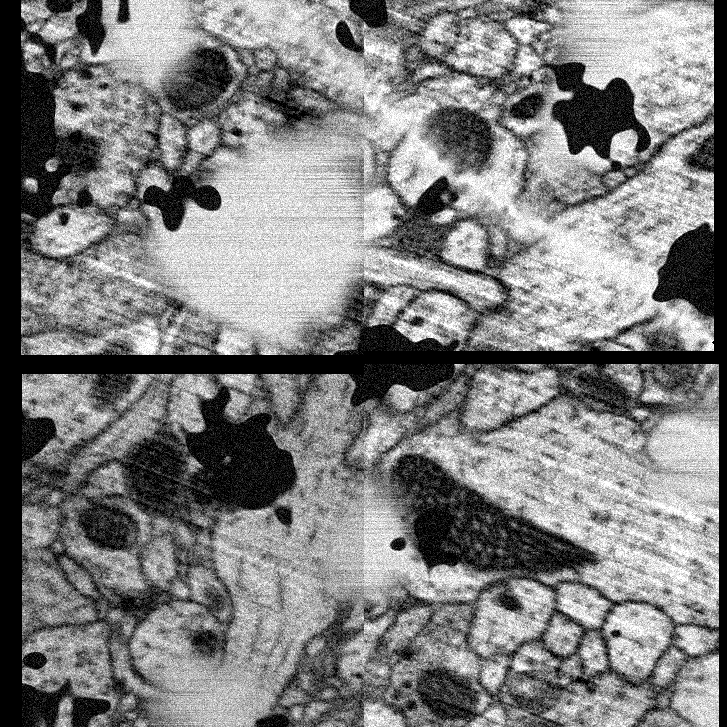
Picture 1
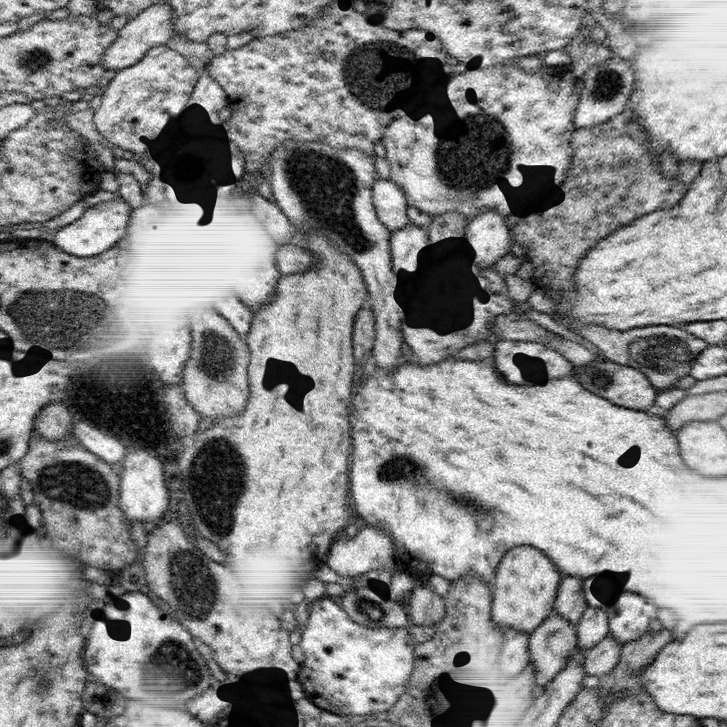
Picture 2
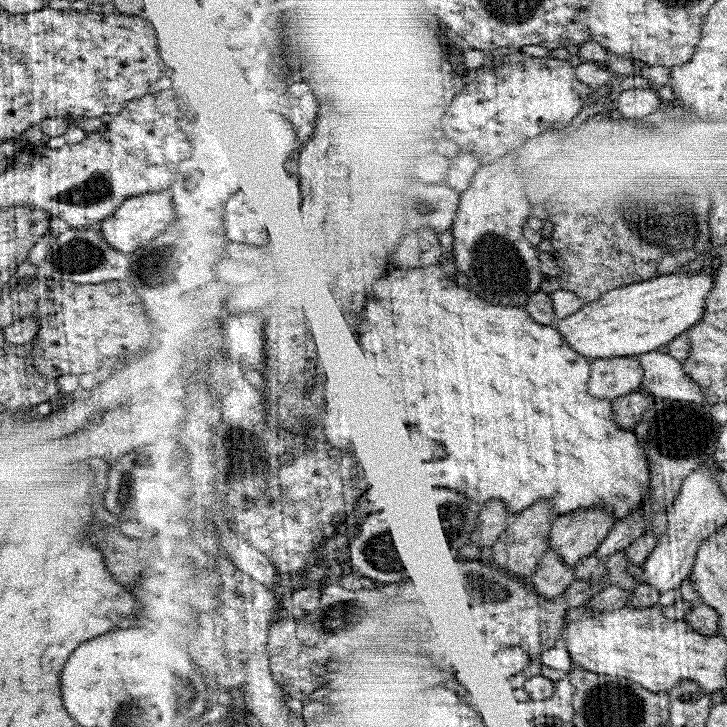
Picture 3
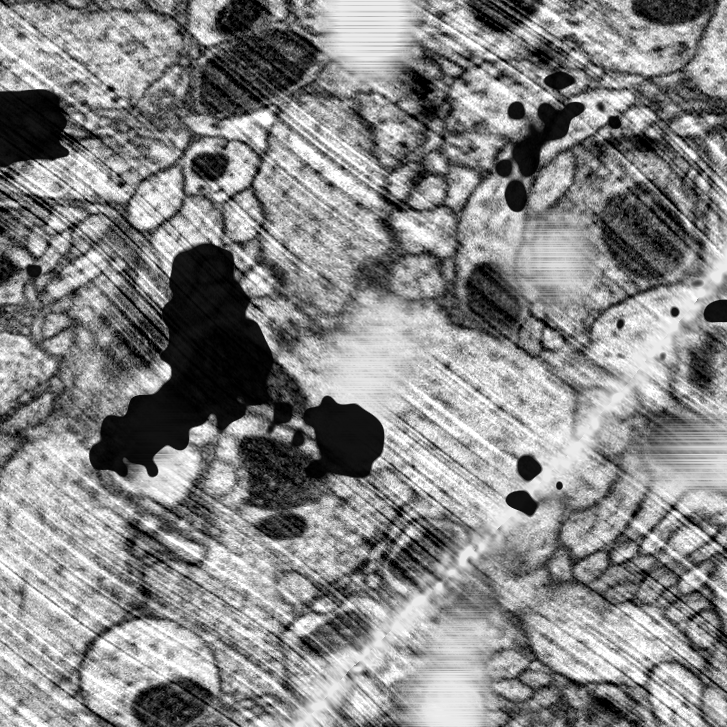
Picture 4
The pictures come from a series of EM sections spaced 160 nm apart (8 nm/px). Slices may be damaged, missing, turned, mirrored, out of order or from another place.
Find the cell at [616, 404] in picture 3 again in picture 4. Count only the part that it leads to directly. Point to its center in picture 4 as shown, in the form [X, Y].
[615, 438]

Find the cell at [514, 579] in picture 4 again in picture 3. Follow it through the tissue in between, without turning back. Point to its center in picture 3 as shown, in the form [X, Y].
[657, 652]

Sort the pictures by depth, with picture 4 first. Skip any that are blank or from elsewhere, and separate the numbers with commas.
4, 3, 2, 1

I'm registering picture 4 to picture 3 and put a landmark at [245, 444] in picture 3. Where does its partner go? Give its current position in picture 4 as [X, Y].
[277, 469]

